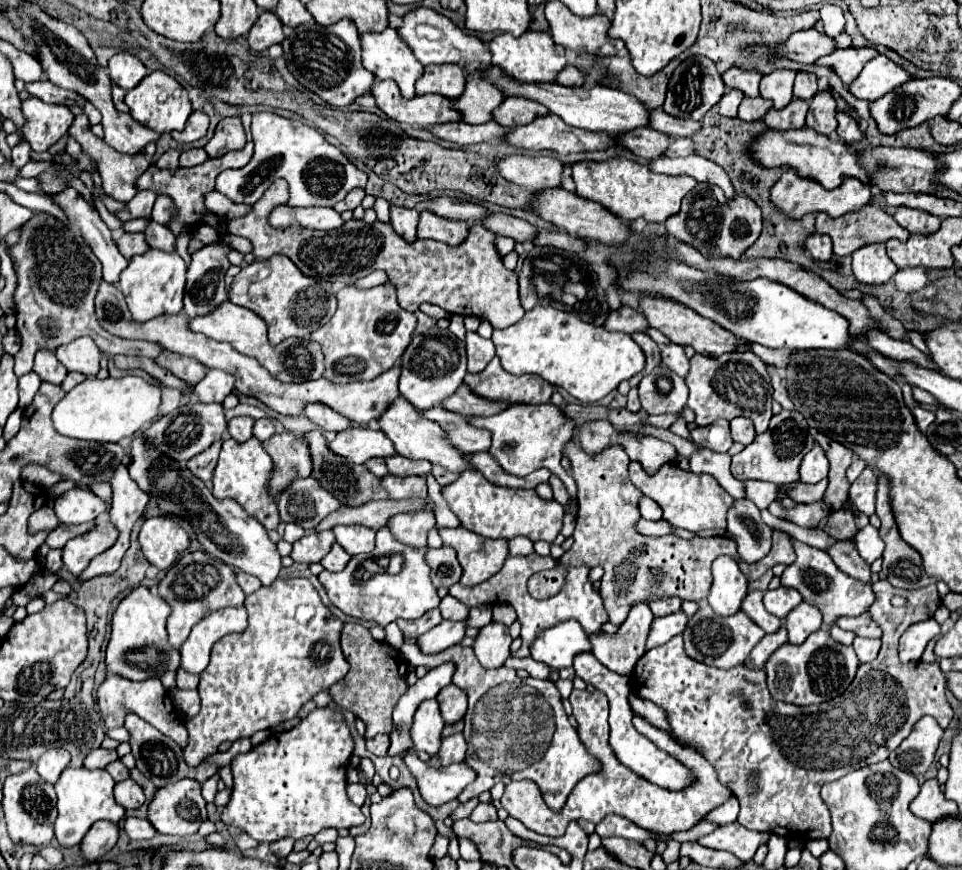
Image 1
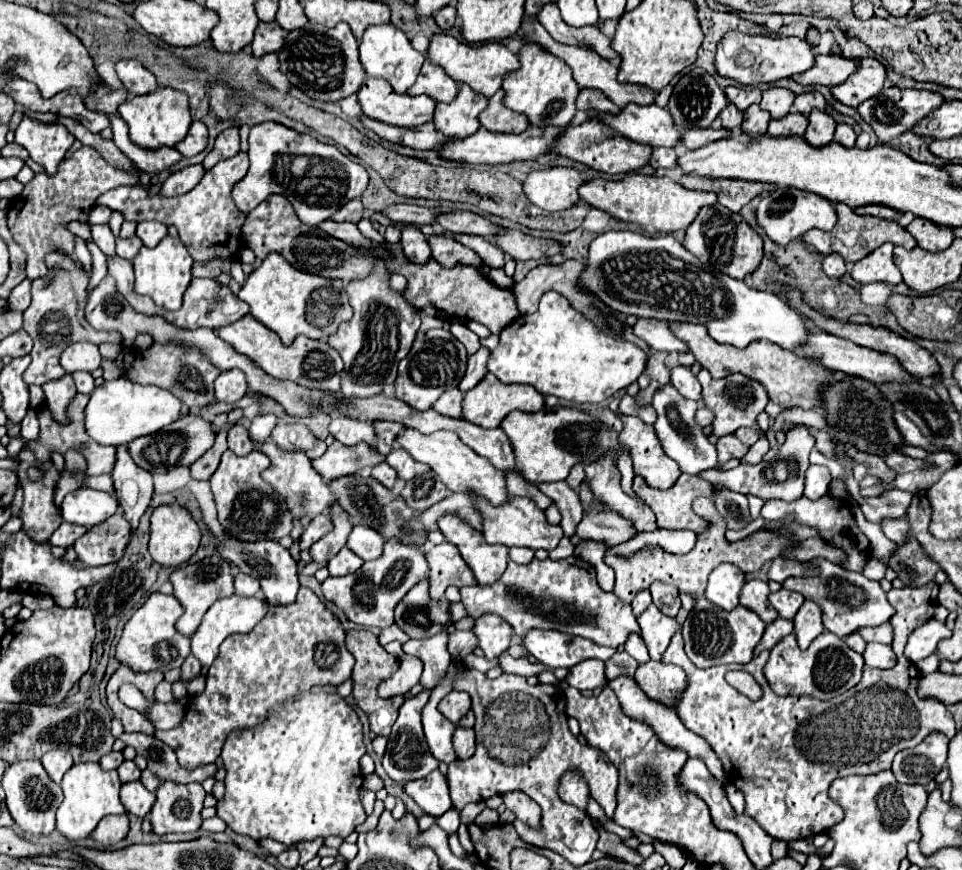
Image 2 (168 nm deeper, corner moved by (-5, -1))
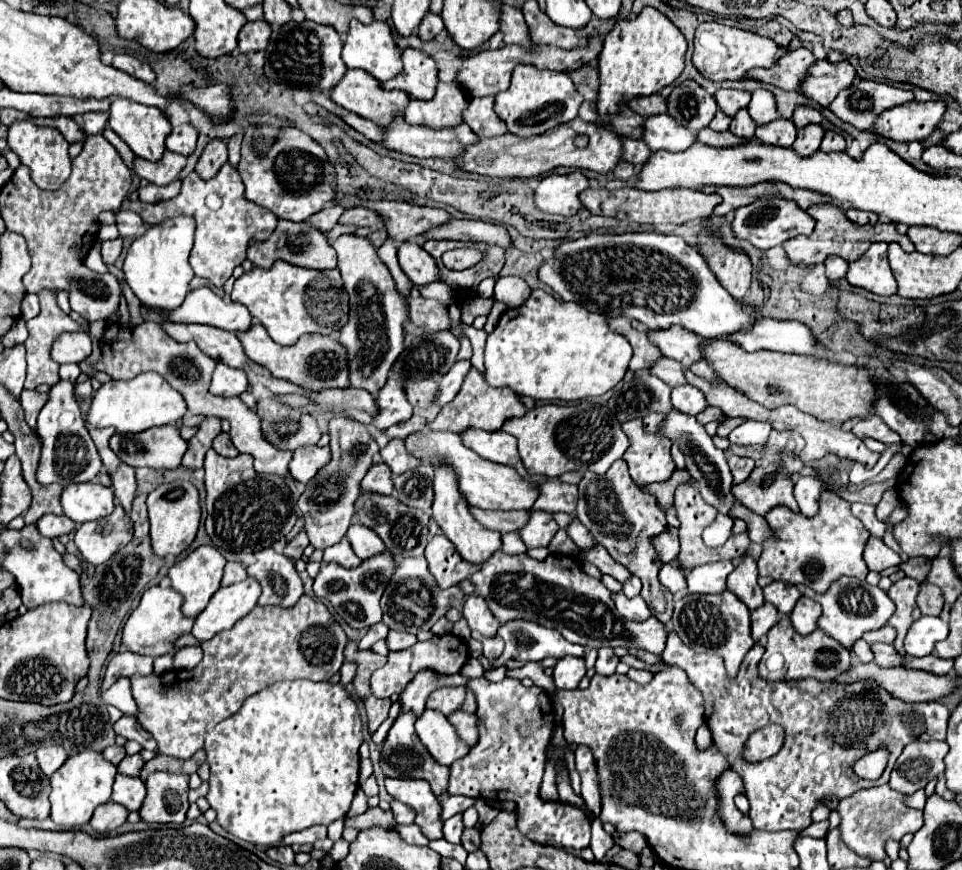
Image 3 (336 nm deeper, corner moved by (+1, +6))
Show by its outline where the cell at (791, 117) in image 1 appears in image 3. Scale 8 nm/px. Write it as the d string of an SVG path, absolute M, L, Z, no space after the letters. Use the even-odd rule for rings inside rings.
M779 117L779 119L771 121L769 125L759 125L757 131L755 131L755 137L757 137L761 143L789 147L789 145L793 145L793 141L795 141L795 137L797 137L797 127L793 125L791 119Z

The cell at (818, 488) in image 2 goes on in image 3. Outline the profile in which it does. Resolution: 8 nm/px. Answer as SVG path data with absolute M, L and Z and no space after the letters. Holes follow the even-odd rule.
M799 477L795 483L795 499L803 515L815 515L819 507L819 493L823 491L821 481L817 477Z

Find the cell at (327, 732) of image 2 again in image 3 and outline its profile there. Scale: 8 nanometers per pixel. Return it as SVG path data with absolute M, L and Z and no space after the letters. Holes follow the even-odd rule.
M295 679L295 681L277 681L273 685L269 685L267 689L247 697L243 701L243 707L227 717L225 721L221 721L217 727L213 727L207 733L205 739L205 751L207 751L207 763L211 765L211 789L207 793L207 801L209 805L217 811L217 823L227 829L231 835L243 839L243 841L251 841L255 845L267 845L267 847L275 847L281 843L281 837L287 833L295 833L295 831L303 831L311 825L331 825L337 819L345 819L353 801L353 795L359 787L359 745L363 743L363 735L361 735L361 717L359 717L359 709L357 703L351 699L351 695L337 683L313 683L307 679Z

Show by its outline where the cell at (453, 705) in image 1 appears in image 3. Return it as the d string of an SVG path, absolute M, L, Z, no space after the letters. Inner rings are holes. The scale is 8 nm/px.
M441 687L431 693L427 699L427 707L441 711L443 715L451 715L463 705L465 699L465 687Z

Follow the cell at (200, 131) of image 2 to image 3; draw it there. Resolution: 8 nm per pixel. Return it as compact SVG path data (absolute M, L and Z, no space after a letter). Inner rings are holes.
M191 123L173 127L171 135L167 137L167 149L175 151L175 153L181 153L185 157L195 151L195 143L197 143L197 131Z

